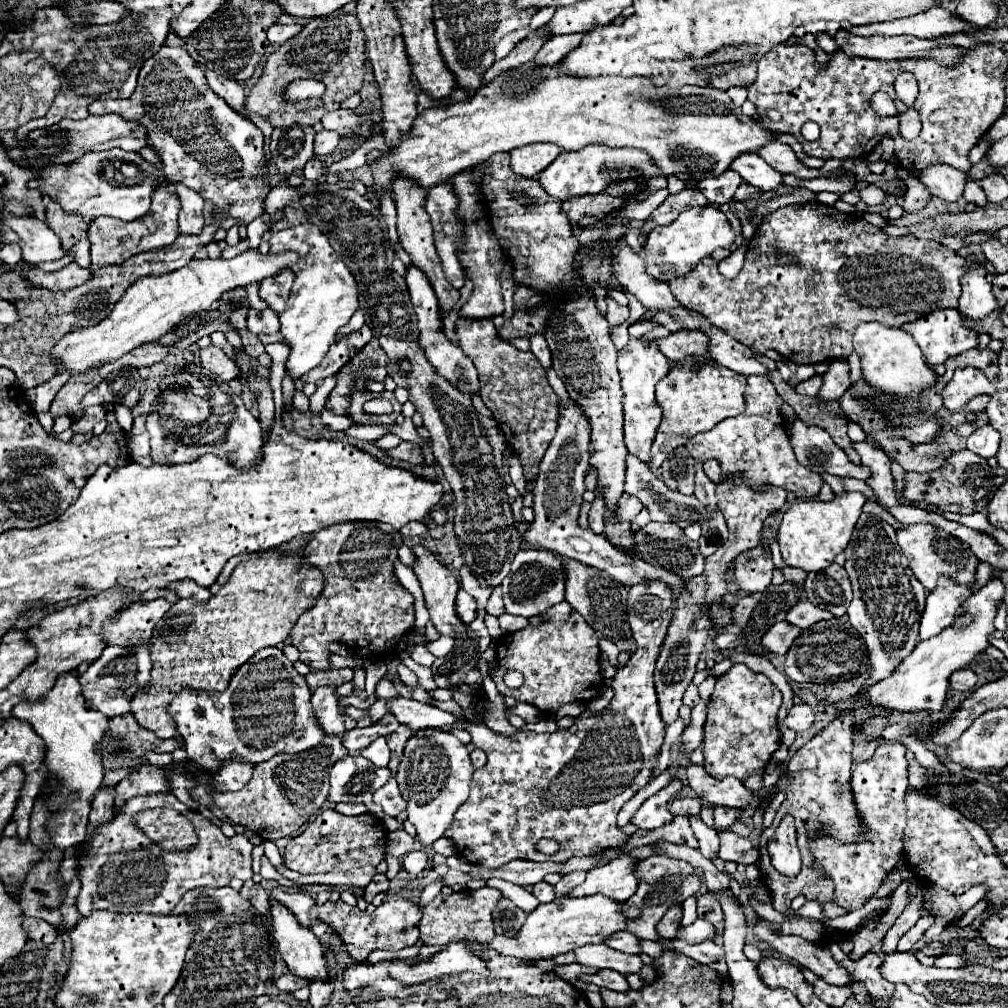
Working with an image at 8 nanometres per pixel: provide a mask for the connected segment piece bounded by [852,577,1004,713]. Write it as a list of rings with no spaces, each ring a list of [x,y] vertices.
[[[992,577],[986,587],[982,587],[978,593],[970,595],[970,599],[964,603],[966,615],[958,619],[958,623],[946,627],[938,635],[922,641],[916,645],[916,649],[900,661],[900,665],[892,671],[890,677],[878,681],[876,685],[870,685],[864,693],[858,693],[852,697],[852,701],[858,707],[884,707],[890,711],[910,713],[910,711],[934,711],[938,713],[944,707],[946,701],[946,689],[950,675],[958,669],[964,669],[968,663],[972,663],[978,655],[984,653],[984,649],[990,645],[988,639],[994,633],[994,617],[996,617],[996,603],[1004,595],[1004,585],[998,577]]]

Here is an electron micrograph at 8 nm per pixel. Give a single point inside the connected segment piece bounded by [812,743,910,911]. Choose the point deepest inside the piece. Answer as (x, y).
(858, 869)

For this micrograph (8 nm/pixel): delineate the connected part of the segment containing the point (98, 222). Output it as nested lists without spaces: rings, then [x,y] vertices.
[[[158,187],[152,195],[152,205],[150,211],[130,223],[124,223],[120,219],[110,219],[110,217],[98,217],[90,223],[88,229],[88,239],[90,239],[90,253],[92,253],[92,265],[94,267],[104,267],[104,265],[118,265],[128,261],[130,257],[150,251],[150,249],[160,249],[166,245],[172,245],[174,239],[178,237],[178,213],[180,213],[180,199],[176,193],[170,193],[166,187]]]

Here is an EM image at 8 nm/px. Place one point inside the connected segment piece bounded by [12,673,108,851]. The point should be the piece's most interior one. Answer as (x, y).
(72, 734)

